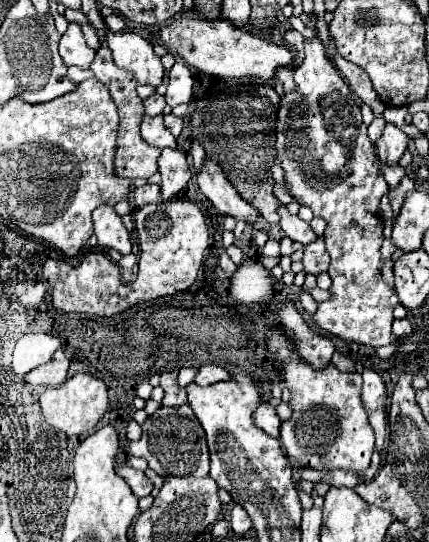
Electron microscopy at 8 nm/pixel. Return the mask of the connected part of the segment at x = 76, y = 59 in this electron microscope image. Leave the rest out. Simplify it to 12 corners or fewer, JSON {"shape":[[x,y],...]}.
{"shape":[[79,24],[61,36],[59,54],[67,66],[89,68],[95,50]]}

